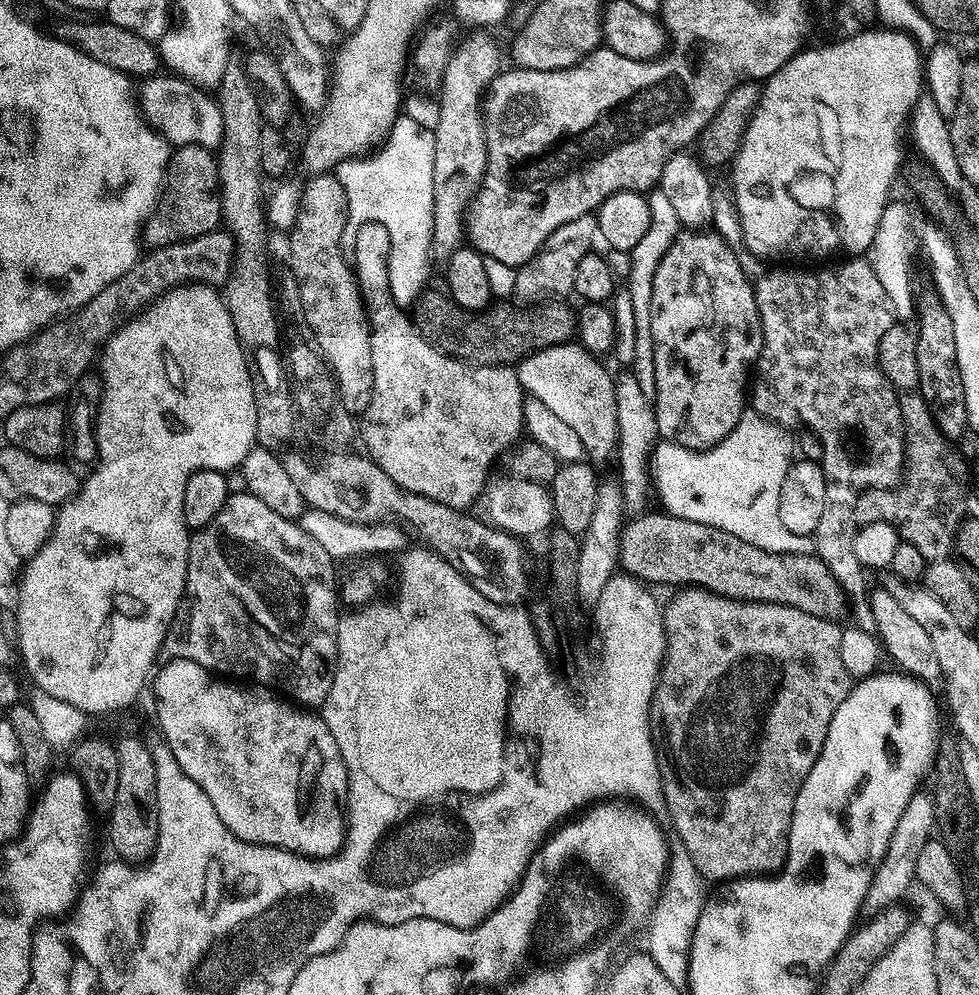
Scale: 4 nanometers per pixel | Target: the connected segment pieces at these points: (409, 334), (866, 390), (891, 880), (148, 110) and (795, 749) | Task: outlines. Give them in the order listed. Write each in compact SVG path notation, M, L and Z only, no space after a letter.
M366 222L355 227L356 237L352 240L352 252L350 248L350 260L354 265L354 275L356 277L356 285L360 291L360 296L364 300L364 310L368 313L368 327L372 329L370 334L370 355L374 357L372 369L374 370L374 386L372 387L372 400L366 406L366 410L362 414L362 419L358 424L358 432L362 437L364 435L364 444L367 455L379 468L386 470L386 474L390 474L392 481L398 487L404 489L405 492L413 492L419 496L440 502L450 508L458 508L461 510L471 509L471 504L476 499L481 499L482 493L485 491L486 485L490 479L490 473L493 471L492 463L499 458L500 455L507 453L521 439L524 432L524 419L522 418L522 406L524 405L524 397L526 395L524 388L520 384L520 379L516 373L516 368L507 364L470 364L467 360L459 360L456 356L450 356L447 352L441 352L439 348L435 348L427 338L420 333L419 327L414 323L413 317L408 316L403 307L396 303L396 299L392 297L392 287L390 286L390 274L388 273L388 263L390 262L390 230L386 230L386 226L382 226L382 222Z
M848 258L845 264L836 264L833 268L820 268L817 272L795 272L792 266L776 266L773 270L765 270L762 275L755 277L756 305L762 322L762 350L754 365L754 379L750 384L750 408L760 416L772 420L775 424L793 426L792 424L806 424L814 433L822 449L822 465L824 467L825 482L832 480L832 508L822 512L824 520L840 520L844 516L844 504L848 504L848 496L855 492L858 496L870 488L892 488L902 478L904 469L904 426L900 417L899 398L895 388L880 373L877 364L879 358L879 342L886 330L894 323L891 302L886 298L886 290L882 290L882 282L878 282L878 274L864 258Z
M922 792L912 796L902 812L902 817L895 826L894 834L887 846L887 852L880 860L876 868L875 876L871 880L870 888L866 892L861 904L861 915L865 919L871 919L890 905L902 900L910 884L915 881L916 864L918 855L921 854L923 846L932 838L935 829L934 802L933 799Z
M153 74L138 88L138 108L157 136L163 136L169 145L201 144L209 150L219 149L224 127L220 105L207 91L175 74Z
M684 586L677 592L680 593L669 604L665 603L662 608L664 614L664 663L660 665L660 679L656 681L656 688L652 691L652 710L650 713L652 743L656 746L658 766L661 768L661 782L664 787L663 797L666 814L669 814L672 818L672 824L680 834L681 840L679 841L682 843L682 847L689 852L694 866L701 872L705 881L735 882L741 878L764 878L769 874L779 873L780 869L784 867L784 860L788 856L788 831L790 830L792 815L794 814L794 802L798 798L798 790L802 786L802 782L806 782L806 778L810 774L814 762L818 762L818 758L822 754L822 746L826 742L826 730L830 726L830 721L834 718L834 710L838 710L838 706L842 706L842 702L847 698L848 692L854 683L854 677L846 670L846 665L842 663L842 653L838 650L842 628L839 623L823 620L814 614L806 614L806 610L798 610L794 606L750 602L749 600L731 600L722 594L714 594L706 588L699 588L697 586Z

